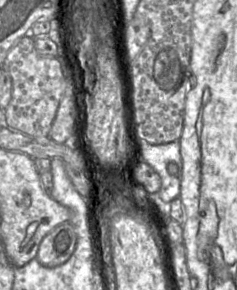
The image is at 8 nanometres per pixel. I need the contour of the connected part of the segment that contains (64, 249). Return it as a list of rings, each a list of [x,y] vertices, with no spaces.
[[[70,222],[56,226],[41,241],[36,259],[45,267],[56,267],[65,263],[76,247],[76,232]]]

